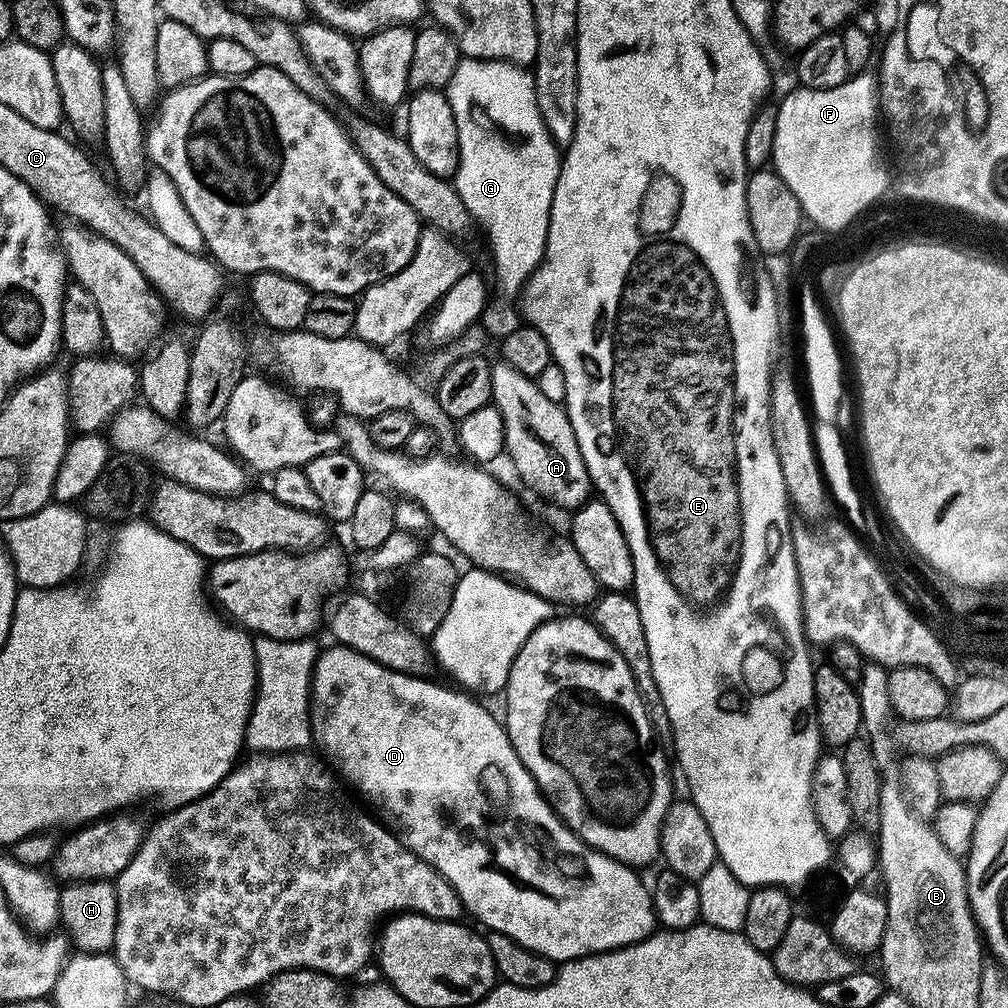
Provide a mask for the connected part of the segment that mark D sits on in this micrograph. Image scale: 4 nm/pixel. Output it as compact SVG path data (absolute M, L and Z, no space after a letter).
M332 646L329 652L321 651L312 672L312 739L315 747L321 748L319 751L327 757L331 767L353 789L356 787L362 795L368 796L369 802L374 807L381 808L388 815L387 823L399 829L405 846L414 854L418 854L418 858L434 866L434 870L438 870L438 874L442 874L442 878L446 878L450 886L454 886L467 915L469 912L470 915L477 916L485 924L488 932L506 934L514 938L514 942L526 946L526 950L534 950L548 960L557 962L584 960L587 956L620 952L624 948L633 948L635 944L650 939L657 931L658 921L656 908L652 904L652 893L649 885L646 886L640 881L641 873L606 854L595 852L589 844L582 842L572 833L572 829L557 816L548 802L548 797L541 792L535 778L528 773L526 766L520 761L520 756L508 737L507 727L501 721L499 724L479 704L479 699L460 690L451 692L450 689L443 688L440 684L431 684L430 681L431 679L428 678L407 676L390 670L343 646Z

